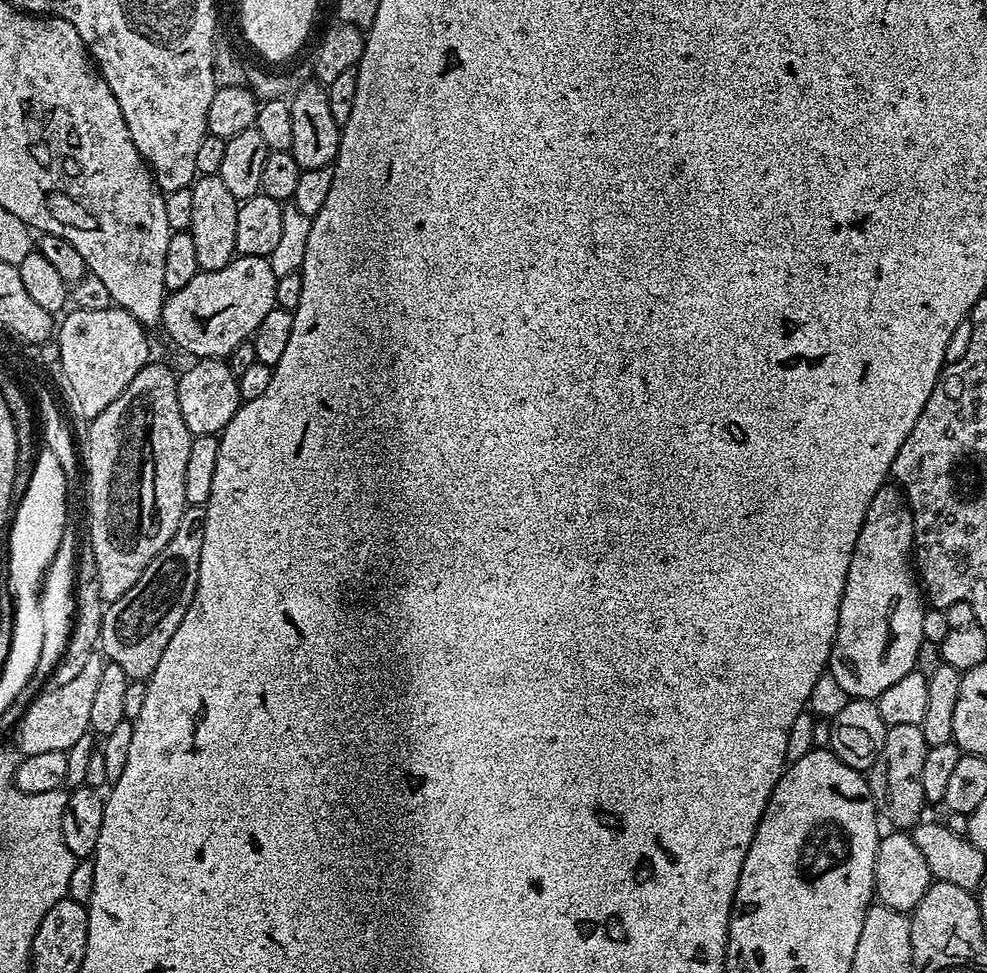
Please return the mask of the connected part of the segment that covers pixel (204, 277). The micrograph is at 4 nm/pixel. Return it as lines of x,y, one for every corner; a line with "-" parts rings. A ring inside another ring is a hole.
237,255
222,270
199,271
182,290
167,293
160,315
162,329
192,358
227,358
239,344
252,339
258,322
276,307
276,278
266,256

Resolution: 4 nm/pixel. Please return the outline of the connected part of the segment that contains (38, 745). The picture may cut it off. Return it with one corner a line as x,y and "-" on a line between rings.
94,655
84,663
82,671
72,681
66,682
66,686
52,686
41,692
18,725
19,751
24,756
47,754
49,750
67,752
74,742
78,742
78,738
82,738
82,734
90,731
90,710
105,663
103,655

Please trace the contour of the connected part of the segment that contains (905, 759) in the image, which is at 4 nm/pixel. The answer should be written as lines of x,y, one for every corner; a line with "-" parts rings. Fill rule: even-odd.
919,724
914,726
894,726
882,742
882,754
867,773
868,785
872,791
872,801
881,821
889,820
896,830
911,830
921,823
925,815
926,801
922,794
922,765
926,762
928,743

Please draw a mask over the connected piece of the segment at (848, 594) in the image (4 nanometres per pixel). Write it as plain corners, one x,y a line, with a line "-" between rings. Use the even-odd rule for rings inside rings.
885,486
874,494
862,530
858,530
858,542
854,542
836,641
828,659
827,671
849,698
875,701
882,690
914,671
920,647
926,644
922,634
925,611
926,600
914,571
912,510
899,487

